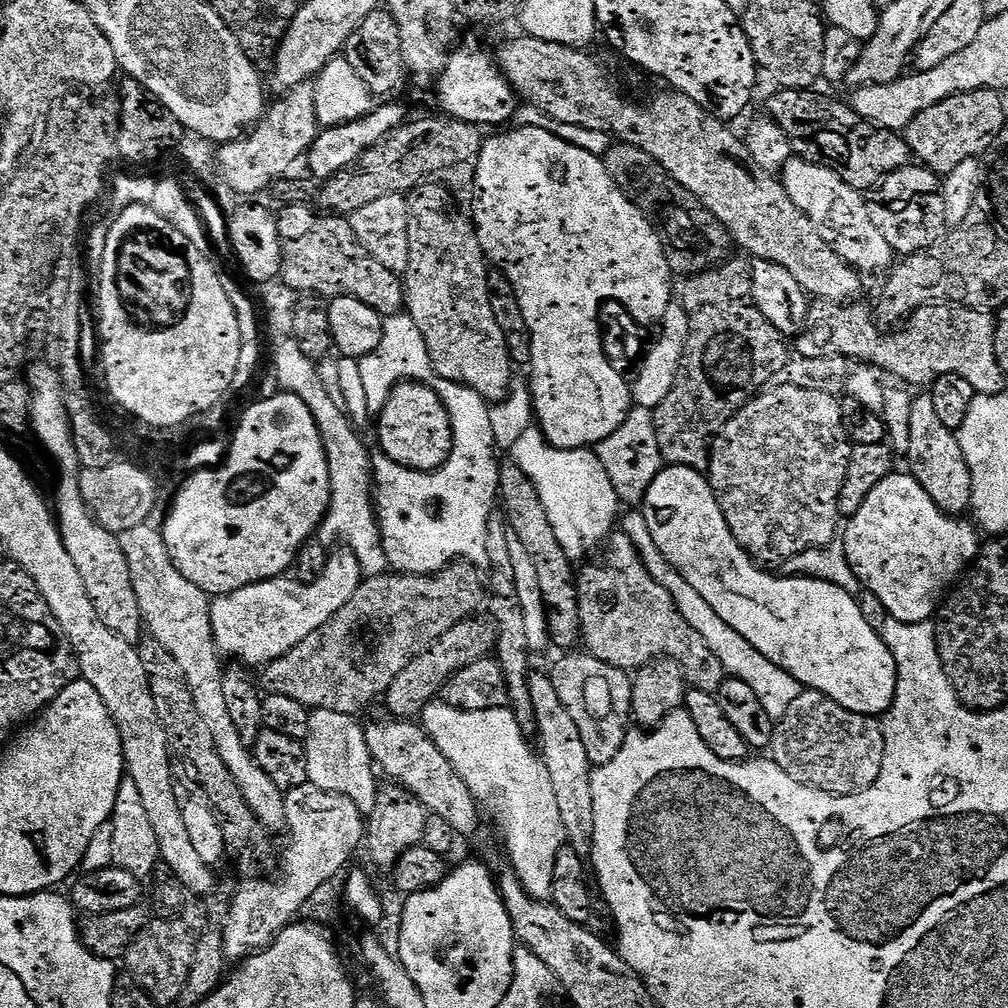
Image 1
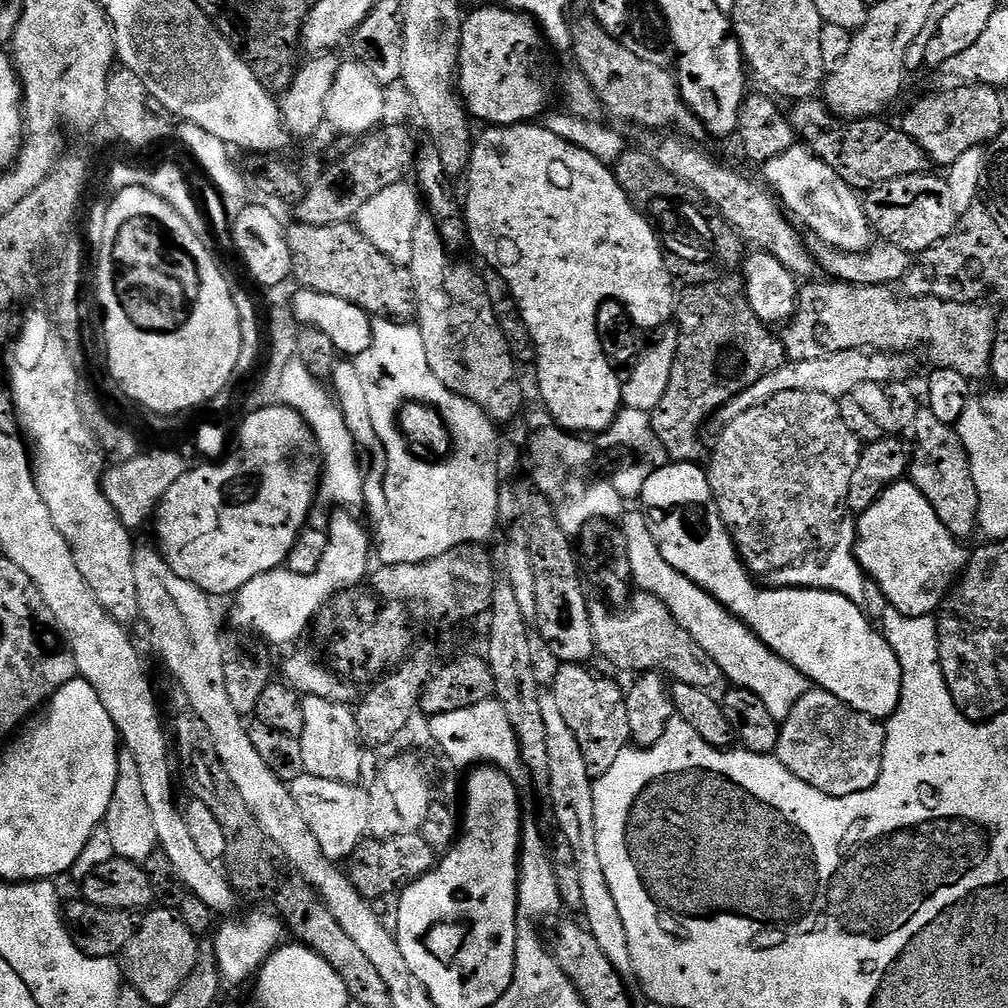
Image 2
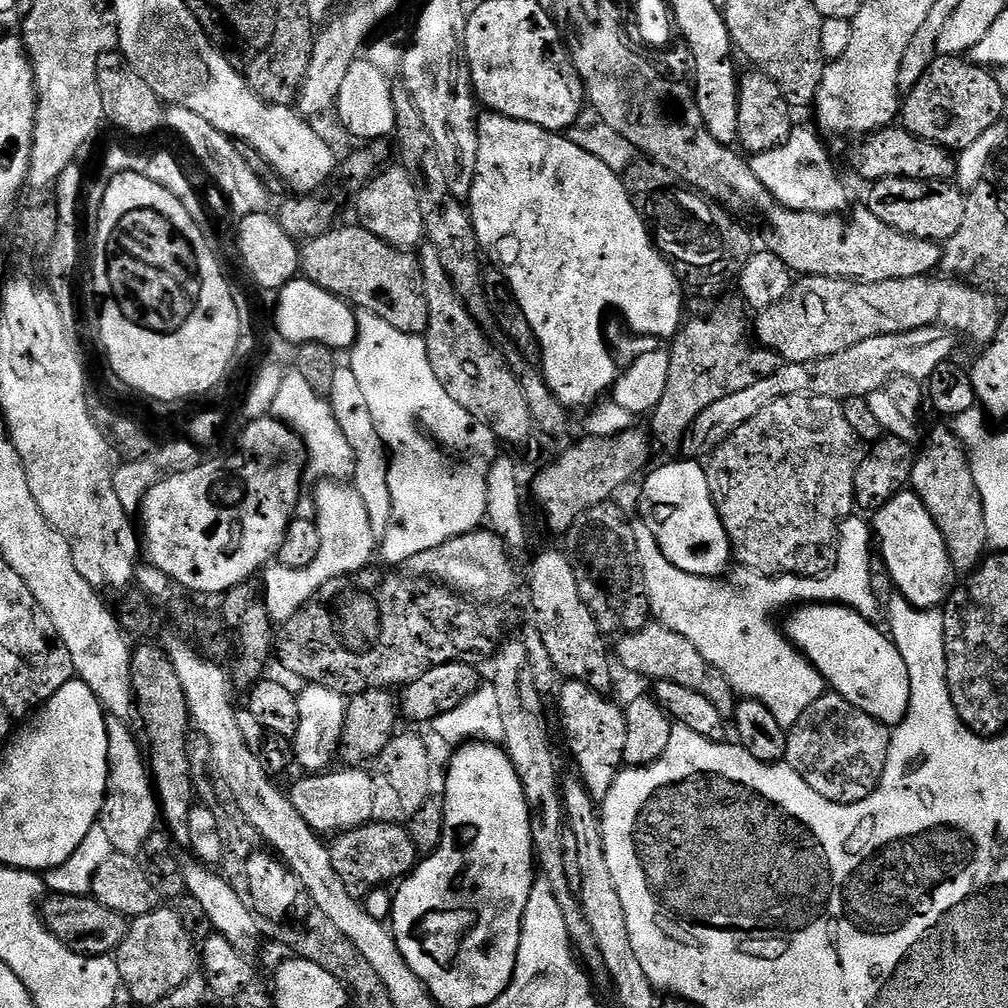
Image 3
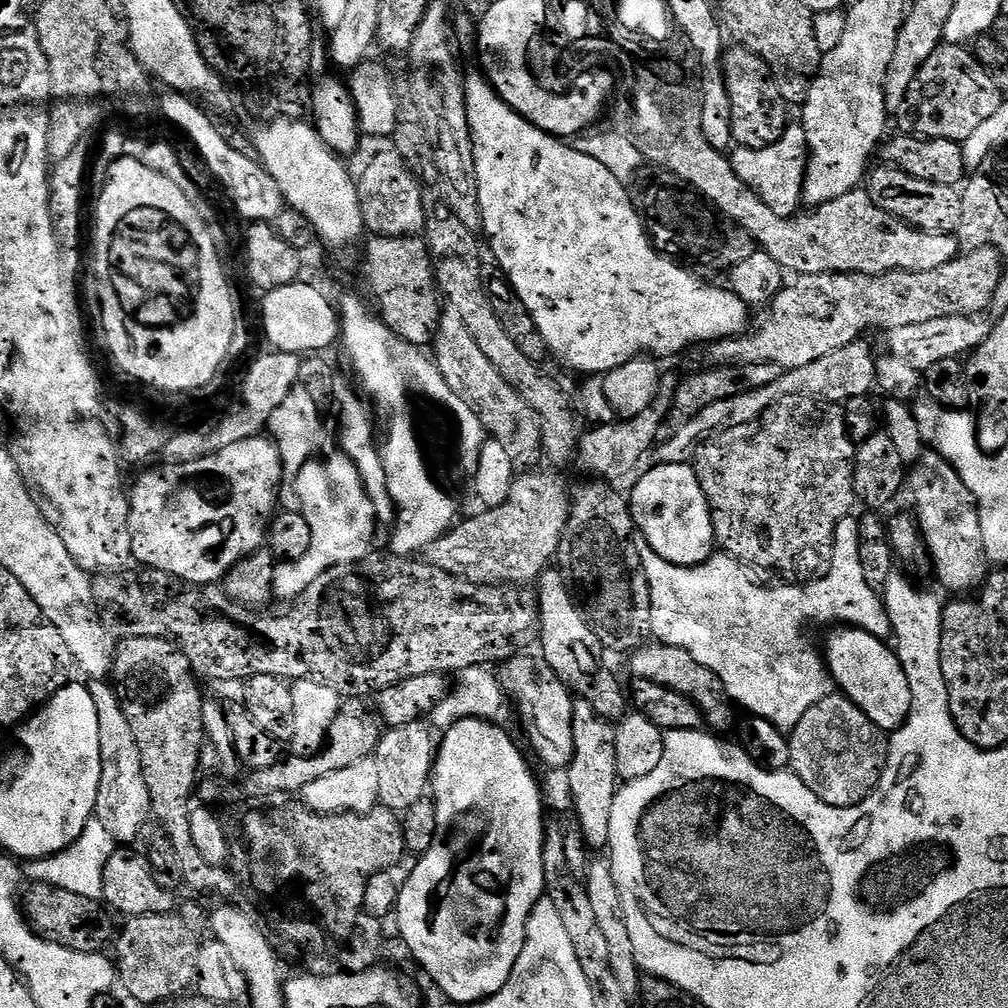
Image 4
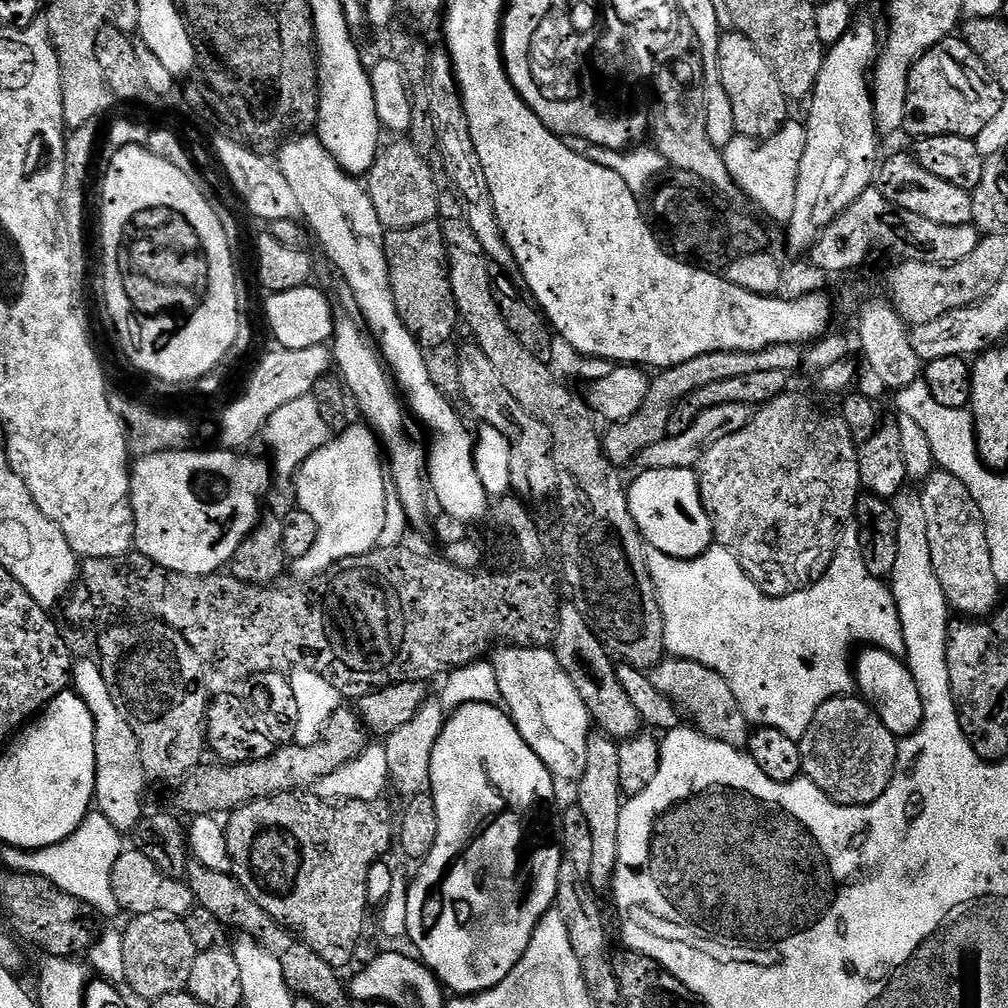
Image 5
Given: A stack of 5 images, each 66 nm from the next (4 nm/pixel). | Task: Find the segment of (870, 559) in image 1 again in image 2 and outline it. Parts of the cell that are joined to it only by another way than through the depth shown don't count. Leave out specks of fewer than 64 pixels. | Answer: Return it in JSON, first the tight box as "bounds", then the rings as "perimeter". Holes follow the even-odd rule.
{"bounds":[853,480,970,617],"perimeter":[[[910,480],[894,483],[857,520],[857,543],[853,552],[860,567],[880,586],[893,611],[908,617],[937,613],[955,582],[963,575],[970,554],[965,550],[966,546],[942,525],[942,520],[938,518],[930,502],[926,501],[925,495]]]}

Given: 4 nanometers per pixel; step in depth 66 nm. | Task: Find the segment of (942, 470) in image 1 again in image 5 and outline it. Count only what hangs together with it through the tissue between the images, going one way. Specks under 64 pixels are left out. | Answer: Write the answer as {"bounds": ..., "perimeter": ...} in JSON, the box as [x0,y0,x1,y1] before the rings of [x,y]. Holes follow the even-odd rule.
{"bounds":[918,470,1002,618],"perimeter":[[[934,470],[918,488],[926,512],[930,560],[953,613],[964,618],[987,618],[1001,603],[1002,587],[994,574],[986,526],[977,502],[953,474]]]}

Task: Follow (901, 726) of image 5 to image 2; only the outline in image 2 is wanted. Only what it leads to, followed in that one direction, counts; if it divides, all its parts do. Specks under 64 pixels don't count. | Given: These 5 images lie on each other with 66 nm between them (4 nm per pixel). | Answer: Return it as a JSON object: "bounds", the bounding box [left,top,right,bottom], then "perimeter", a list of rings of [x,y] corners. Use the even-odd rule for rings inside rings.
{"bounds":[743,588,902,722],"perimeter":[[[782,588],[777,596],[780,597],[776,600],[776,616],[743,617],[744,625],[762,643],[770,646],[774,654],[790,662],[790,666],[801,672],[819,691],[834,694],[846,702],[846,706],[881,722],[896,713],[902,694],[902,666],[888,644],[887,636],[878,630],[857,601],[821,588]]]}

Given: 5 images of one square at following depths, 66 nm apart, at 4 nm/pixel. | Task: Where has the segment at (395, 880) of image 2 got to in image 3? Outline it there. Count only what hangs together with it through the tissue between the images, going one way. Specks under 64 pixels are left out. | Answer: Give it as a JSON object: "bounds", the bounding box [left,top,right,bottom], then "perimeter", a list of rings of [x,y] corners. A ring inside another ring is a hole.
{"bounds":[330,822,418,893],"perimeter":[[[369,822],[361,828],[352,828],[349,832],[337,835],[330,844],[334,870],[341,875],[342,881],[352,893],[377,889],[385,883],[387,876],[403,878],[418,863],[416,846],[411,840],[407,827],[399,824],[382,824]]]}

